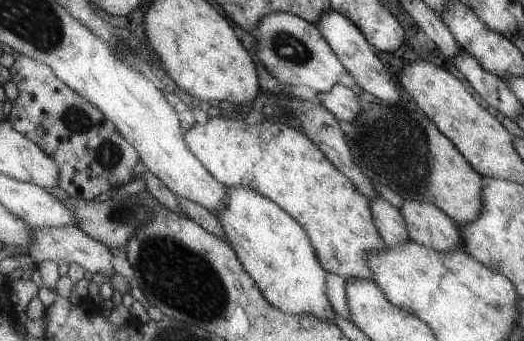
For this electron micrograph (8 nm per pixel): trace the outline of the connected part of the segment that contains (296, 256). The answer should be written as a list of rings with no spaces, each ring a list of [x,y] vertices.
[[[230,186],[226,205],[215,213],[245,270],[274,307],[289,314],[312,314],[334,322],[338,318],[328,297],[328,272],[316,255],[307,231],[274,200],[247,187]]]

